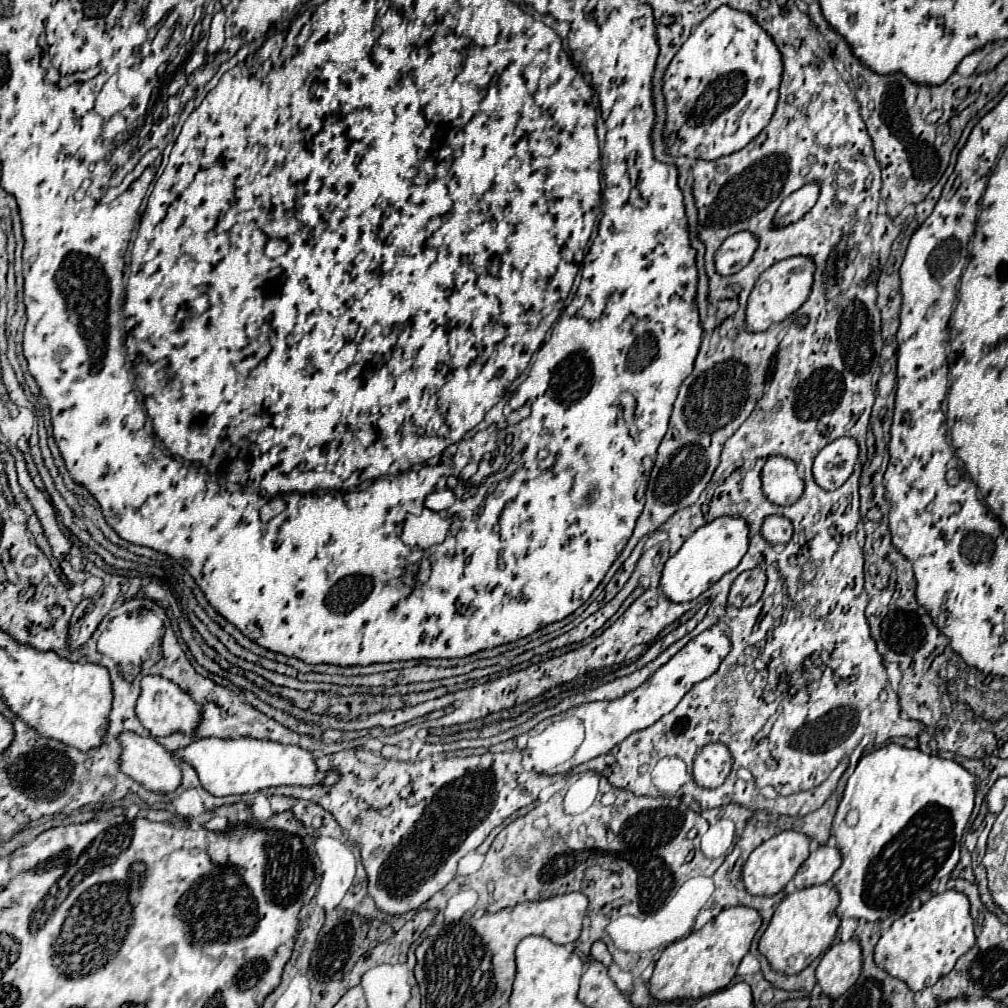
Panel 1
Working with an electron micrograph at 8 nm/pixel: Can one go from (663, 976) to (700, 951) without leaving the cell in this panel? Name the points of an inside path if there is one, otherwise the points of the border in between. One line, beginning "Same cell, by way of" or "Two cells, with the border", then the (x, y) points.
Same cell, by way of (681, 962)

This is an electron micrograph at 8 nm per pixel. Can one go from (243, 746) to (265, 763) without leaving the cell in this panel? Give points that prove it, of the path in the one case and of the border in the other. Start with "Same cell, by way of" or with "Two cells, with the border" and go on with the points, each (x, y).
Same cell, by way of (256, 754)

